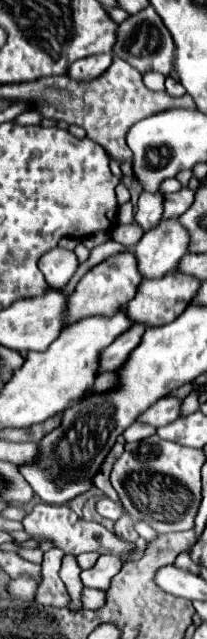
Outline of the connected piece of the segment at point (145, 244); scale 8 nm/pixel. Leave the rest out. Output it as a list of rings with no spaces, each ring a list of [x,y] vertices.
[[[175,220],[159,222],[157,228],[143,234],[143,238],[133,248],[137,258],[137,268],[143,278],[155,280],[169,272],[175,272],[181,256],[187,252],[189,234]]]

